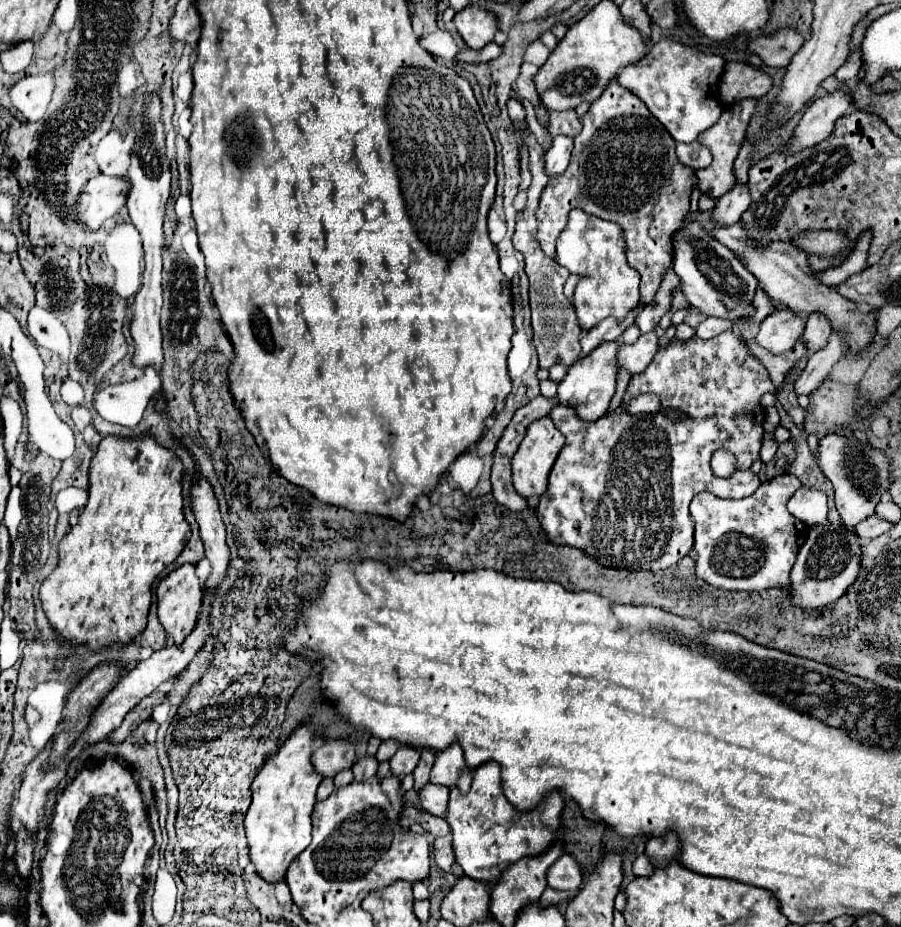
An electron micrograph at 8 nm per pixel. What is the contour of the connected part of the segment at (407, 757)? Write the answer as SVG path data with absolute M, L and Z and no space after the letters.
M401 747L389 761L391 763L391 773L395 777L403 779L405 775L409 775L417 767L419 757L421 757L421 753L413 751L413 747Z

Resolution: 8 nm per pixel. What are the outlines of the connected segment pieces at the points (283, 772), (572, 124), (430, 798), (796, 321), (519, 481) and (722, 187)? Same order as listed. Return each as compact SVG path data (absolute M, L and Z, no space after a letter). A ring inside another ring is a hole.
M301 725L279 747L279 751L267 759L251 783L253 801L243 823L249 843L249 859L255 865L257 875L267 883L283 881L291 861L311 843L311 813L315 807L315 791L323 779L311 767L313 743L313 731L307 725Z
M549 111L549 127L547 131L551 133L551 137L555 135L577 135L577 131L581 131L581 121L575 115L575 111Z
M427 783L427 787L421 789L421 793L419 793L419 801L421 801L421 809L425 813L437 815L437 817L445 817L447 801L449 801L449 789L447 787L437 787L433 783Z
M779 309L765 317L757 333L757 343L771 353L789 351L803 335L805 321L791 309Z
M549 417L533 421L527 427L527 435L521 441L517 453L511 459L511 467L513 467L511 479L513 479L513 487L519 495L523 495L523 497L533 497L533 495L541 497L547 491L547 477L549 477L551 467L553 467L559 451L563 449L563 445L565 445L565 437L561 435L561 431L553 425L553 421Z
M743 99L739 103L729 105L723 111L719 123L709 127L709 131L705 131L705 135L701 135L701 139L697 139L701 145L705 145L713 153L713 163L709 167L697 171L697 177L699 177L697 187L699 187L701 193L705 193L705 195L709 195L713 199L719 199L721 195L729 193L733 189L733 185L737 183L735 175L733 175L733 161L737 159L737 153L741 149L741 141L745 137L745 129L747 129L747 123L749 123L749 119L751 119L751 115L755 111L755 105L757 105L755 99Z

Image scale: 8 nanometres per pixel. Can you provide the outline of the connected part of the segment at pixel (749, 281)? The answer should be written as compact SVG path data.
M685 221L683 229L673 237L673 245L673 269L677 269L677 275L681 277L681 291L693 307L697 307L707 317L721 317L731 321L753 317L757 279L743 267L737 255L733 255L725 245L717 243L695 221Z

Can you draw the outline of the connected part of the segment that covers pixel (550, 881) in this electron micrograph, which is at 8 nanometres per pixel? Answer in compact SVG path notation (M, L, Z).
M563 853L547 871L547 885L553 889L575 893L581 887L581 883L583 883L583 875L573 855Z

